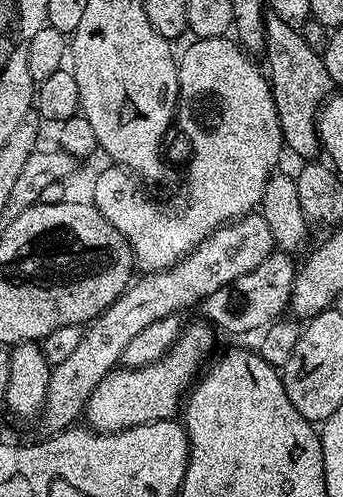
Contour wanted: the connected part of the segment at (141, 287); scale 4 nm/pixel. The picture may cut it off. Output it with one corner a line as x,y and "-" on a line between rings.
248,214
240,216
238,220
232,220
229,224
223,224
213,234
209,234
207,240
203,240
182,260
178,260
172,268
166,268
160,272
149,272
140,275
138,279
127,285
126,290
109,305
97,319
82,329
77,350
65,358
65,362
54,365
49,378
49,390
47,401
43,404
41,421
48,428
48,433
62,432
64,428
70,428
75,420
84,415
87,399
93,394
93,390
118,365
122,358
122,352
129,345
129,340
135,334
144,330
145,326
157,322
166,316
184,313
185,308
202,305
214,291
221,290
227,283
247,274
255,267
260,266
272,254
275,248
275,239
269,232
269,226
262,214

